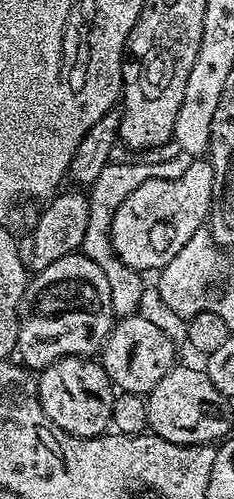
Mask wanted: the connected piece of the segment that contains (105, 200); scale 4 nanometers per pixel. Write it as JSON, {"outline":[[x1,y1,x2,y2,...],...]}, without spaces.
{"outline":[[187,153,173,156,170,159,162,159,152,163,117,163,117,161,111,161,88,187,86,195,89,205,88,221,80,251,86,258,92,259,107,276,108,285,111,288,112,309,117,318,133,316,139,312,138,307,144,297,144,283,141,279,143,277,141,272,130,269,114,253,110,239,111,221,124,199,132,195,133,191,153,182,150,181,152,179,159,182,180,179,180,176,188,171,188,167,194,160]]}

